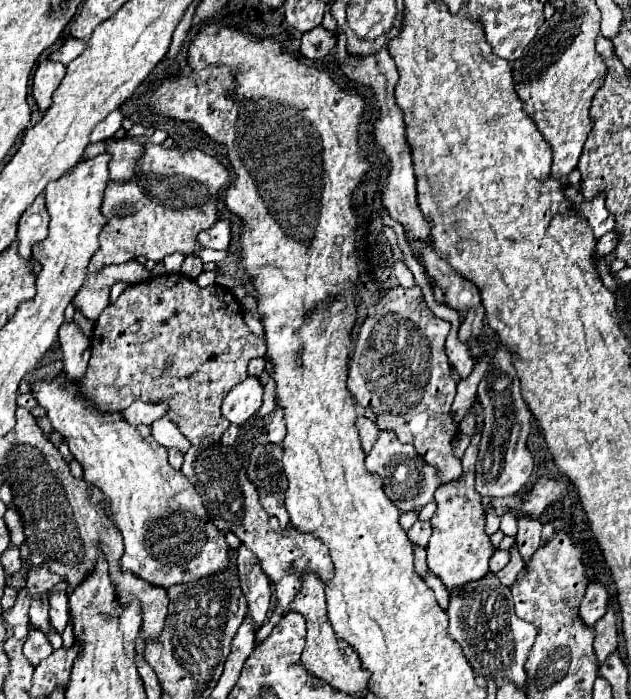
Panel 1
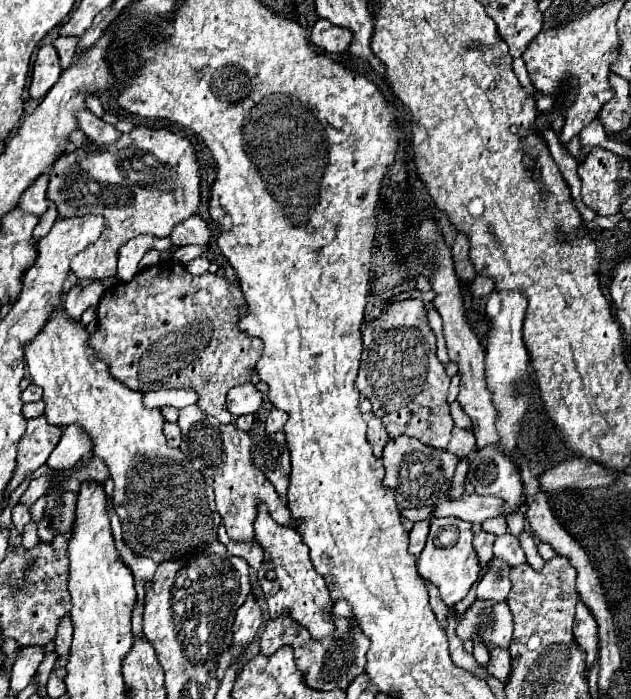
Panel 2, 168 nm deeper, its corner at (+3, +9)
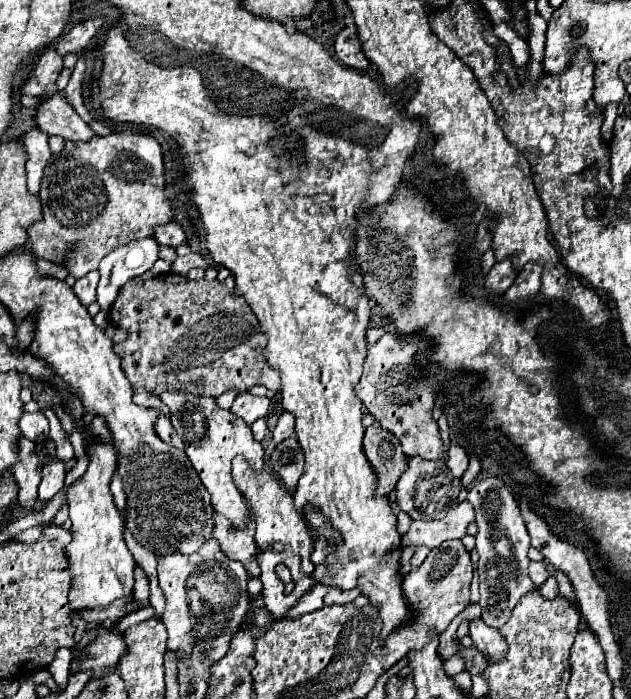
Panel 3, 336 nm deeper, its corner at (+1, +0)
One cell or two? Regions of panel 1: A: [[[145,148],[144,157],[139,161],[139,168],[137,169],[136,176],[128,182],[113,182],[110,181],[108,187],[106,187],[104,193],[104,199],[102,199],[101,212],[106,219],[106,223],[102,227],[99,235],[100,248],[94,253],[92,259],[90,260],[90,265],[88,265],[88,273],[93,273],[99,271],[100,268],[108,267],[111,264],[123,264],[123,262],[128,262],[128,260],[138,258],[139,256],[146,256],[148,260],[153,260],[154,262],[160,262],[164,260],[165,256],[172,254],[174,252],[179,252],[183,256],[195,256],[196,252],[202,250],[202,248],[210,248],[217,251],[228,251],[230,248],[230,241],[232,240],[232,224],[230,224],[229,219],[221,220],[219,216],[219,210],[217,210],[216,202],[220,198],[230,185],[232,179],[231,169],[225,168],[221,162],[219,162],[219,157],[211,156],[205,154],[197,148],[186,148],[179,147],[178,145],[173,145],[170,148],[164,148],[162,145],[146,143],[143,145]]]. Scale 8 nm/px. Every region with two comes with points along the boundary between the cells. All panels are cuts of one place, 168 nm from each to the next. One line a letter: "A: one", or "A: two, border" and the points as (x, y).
A: two, border (220, 220), (218, 219), (196, 237), (196, 240), (203, 247)

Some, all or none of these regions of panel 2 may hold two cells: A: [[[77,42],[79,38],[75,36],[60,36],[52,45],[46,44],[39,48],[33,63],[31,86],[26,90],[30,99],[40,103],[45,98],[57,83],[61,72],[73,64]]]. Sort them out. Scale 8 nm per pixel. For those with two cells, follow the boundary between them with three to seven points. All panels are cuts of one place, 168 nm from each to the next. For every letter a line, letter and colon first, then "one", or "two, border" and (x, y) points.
A: two, border (53, 44), (59, 64), (64, 69)

